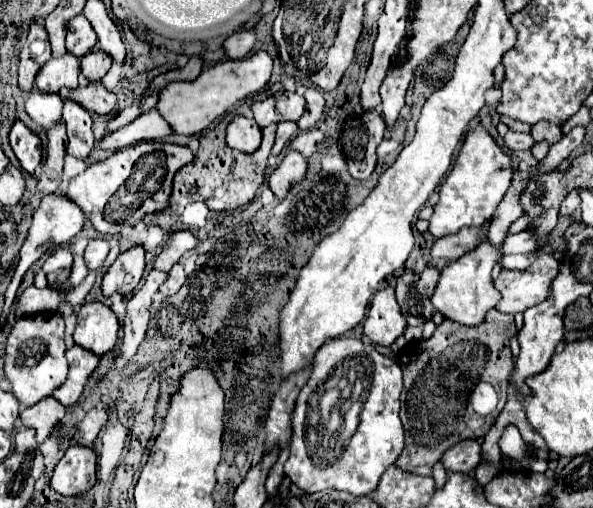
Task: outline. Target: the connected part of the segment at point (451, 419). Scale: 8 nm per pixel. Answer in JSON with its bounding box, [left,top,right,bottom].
[396,310,514,476]

